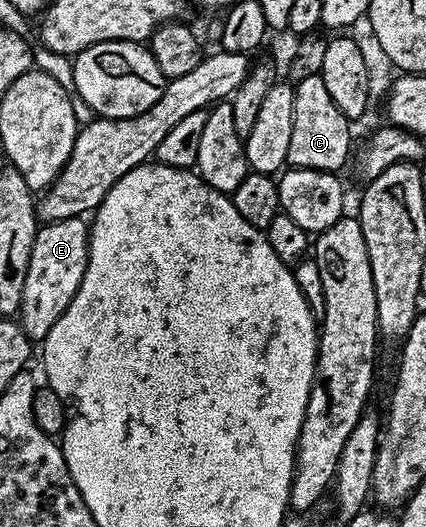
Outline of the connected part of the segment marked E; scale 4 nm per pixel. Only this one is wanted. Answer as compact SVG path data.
M84 217L46 222L38 229L31 248L31 264L27 264L27 280L23 282L23 300L19 311L19 325L31 340L43 340L55 320L71 304L89 259L89 227Z

